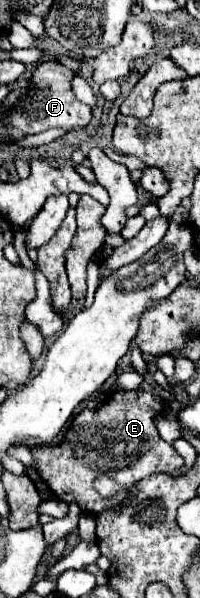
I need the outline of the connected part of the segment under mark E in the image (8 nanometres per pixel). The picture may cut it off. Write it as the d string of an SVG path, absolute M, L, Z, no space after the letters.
M141 388L115 392L115 396L103 406L95 410L81 410L61 444L30 447L35 468L55 498L67 504L77 502L85 514L99 514L109 506L109 498L101 498L93 488L93 480L99 474L107 474L123 486L133 486L149 474L173 474L183 466L183 458L175 452L175 448L163 442L157 434L155 416L161 414L163 406L165 400L161 396Z

